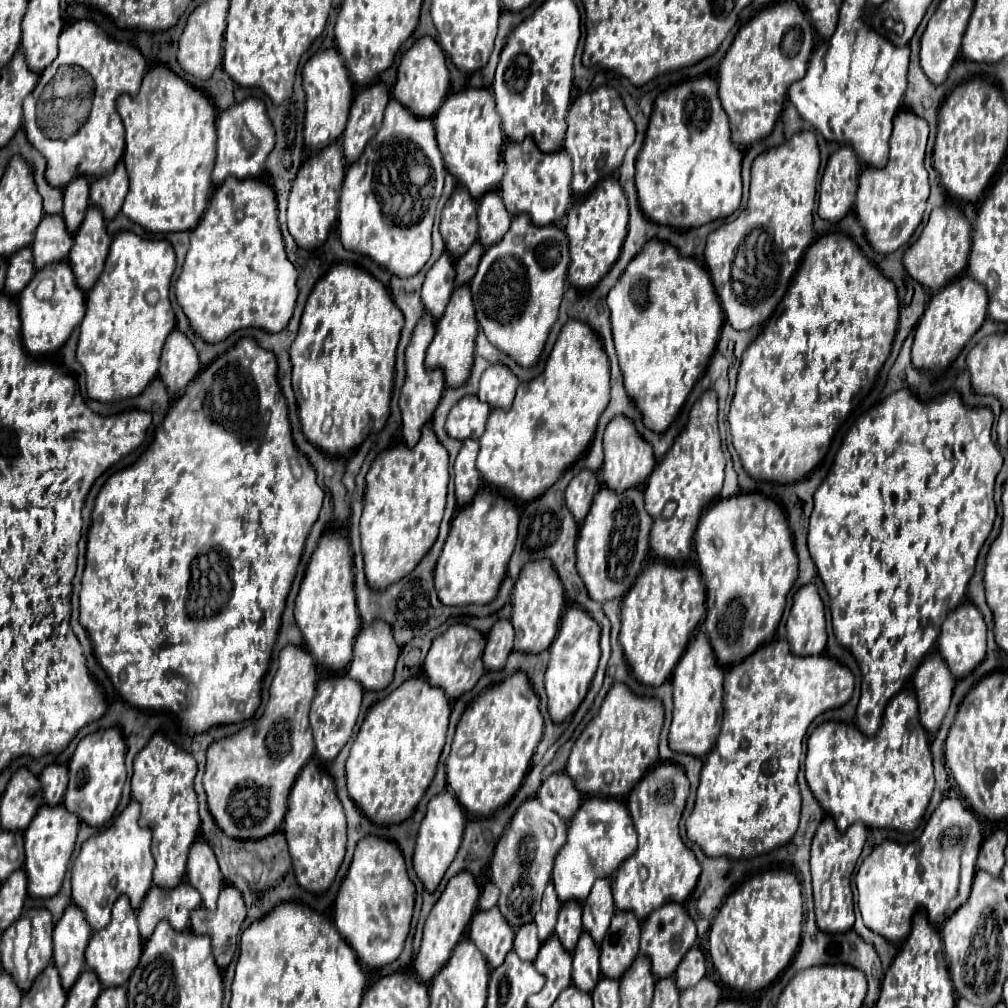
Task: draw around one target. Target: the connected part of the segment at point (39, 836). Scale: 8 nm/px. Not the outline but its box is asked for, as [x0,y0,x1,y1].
[24,804,80,898]

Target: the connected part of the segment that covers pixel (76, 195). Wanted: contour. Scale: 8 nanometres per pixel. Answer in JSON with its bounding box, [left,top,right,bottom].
[64,176,90,232]

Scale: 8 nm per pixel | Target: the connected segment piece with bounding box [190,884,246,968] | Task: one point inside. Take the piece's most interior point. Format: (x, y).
(223, 925)

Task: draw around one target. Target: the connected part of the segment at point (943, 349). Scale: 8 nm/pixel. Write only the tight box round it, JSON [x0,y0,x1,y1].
[912,276,988,374]

